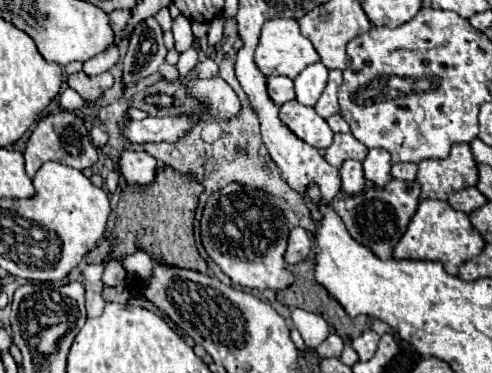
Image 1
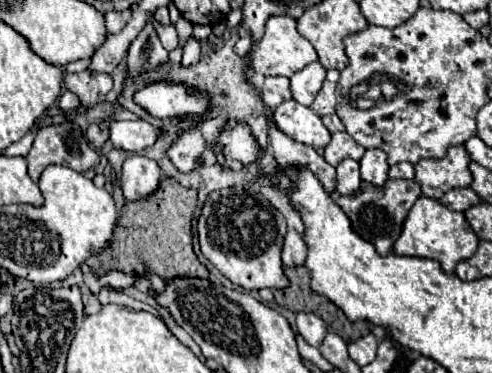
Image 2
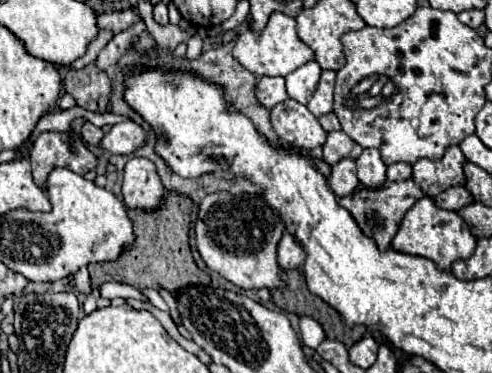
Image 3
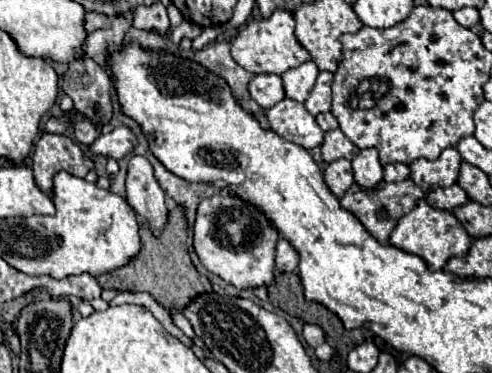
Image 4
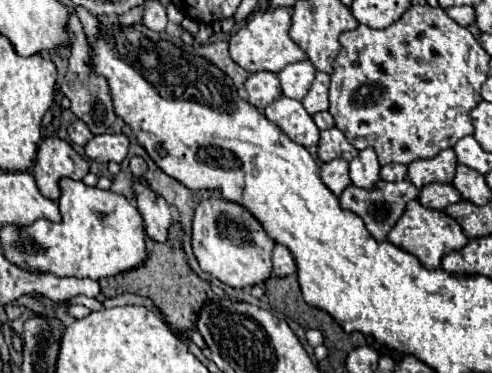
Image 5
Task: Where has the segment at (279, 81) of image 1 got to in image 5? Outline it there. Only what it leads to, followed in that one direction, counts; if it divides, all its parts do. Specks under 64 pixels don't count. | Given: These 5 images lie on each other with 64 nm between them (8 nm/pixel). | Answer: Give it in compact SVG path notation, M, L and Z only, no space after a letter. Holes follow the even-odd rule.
M264 70L250 74L244 82L244 90L248 102L260 110L264 110L270 102L282 96L278 76L274 72L264 72Z

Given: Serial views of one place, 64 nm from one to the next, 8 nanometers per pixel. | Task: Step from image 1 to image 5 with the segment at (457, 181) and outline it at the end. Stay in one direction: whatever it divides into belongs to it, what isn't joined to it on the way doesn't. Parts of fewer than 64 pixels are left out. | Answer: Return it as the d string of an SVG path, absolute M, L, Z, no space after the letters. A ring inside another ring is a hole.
M452 148L442 150L434 158L428 160L414 160L408 164L408 180L416 184L416 188L422 188L430 182L450 184L456 172L456 154Z

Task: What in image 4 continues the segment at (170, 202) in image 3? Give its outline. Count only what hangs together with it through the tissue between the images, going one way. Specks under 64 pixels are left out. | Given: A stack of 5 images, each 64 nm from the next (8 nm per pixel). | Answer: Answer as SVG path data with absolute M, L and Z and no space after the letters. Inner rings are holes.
M178 206L176 210L170 212L168 224L162 232L160 238L156 238L146 224L140 226L140 238L142 238L142 250L140 254L126 266L98 276L98 284L104 290L140 290L148 292L154 300L158 300L166 310L176 308L178 312L184 312L188 306L188 300L194 300L198 294L212 292L210 280L206 276L200 276L198 270L194 268L188 252L186 252L186 218L184 210Z

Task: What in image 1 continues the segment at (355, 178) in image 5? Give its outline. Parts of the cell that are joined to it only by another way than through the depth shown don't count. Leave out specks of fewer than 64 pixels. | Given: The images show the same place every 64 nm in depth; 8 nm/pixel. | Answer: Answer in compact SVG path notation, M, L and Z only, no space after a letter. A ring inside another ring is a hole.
M382 148L368 150L364 164L364 178L374 182L376 186L384 186L392 176L390 176L390 154Z

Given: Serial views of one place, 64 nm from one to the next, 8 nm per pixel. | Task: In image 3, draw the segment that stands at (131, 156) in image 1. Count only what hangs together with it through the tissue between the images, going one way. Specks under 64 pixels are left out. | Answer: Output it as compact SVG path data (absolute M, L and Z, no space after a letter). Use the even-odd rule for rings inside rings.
M130 158L126 162L122 192L126 206L144 212L154 212L164 202L164 186L148 158Z

